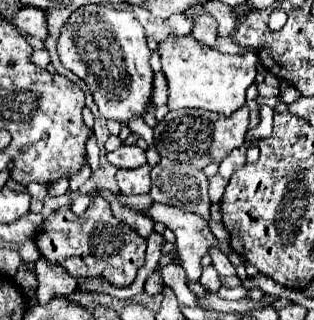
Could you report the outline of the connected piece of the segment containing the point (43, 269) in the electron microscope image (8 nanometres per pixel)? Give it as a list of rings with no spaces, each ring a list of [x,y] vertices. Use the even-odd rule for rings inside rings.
[[[43,258],[35,264],[37,270],[37,302],[49,302],[53,298],[65,298],[77,290],[77,278],[67,274],[63,266],[55,266]]]

